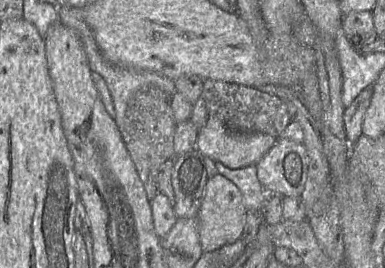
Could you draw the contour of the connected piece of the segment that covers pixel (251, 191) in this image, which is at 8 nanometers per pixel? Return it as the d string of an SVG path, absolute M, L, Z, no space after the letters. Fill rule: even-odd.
M215 162L220 174L232 181L241 191L247 210L252 212L262 211L262 203L265 194L258 176L255 165L240 169L230 169L221 162Z

